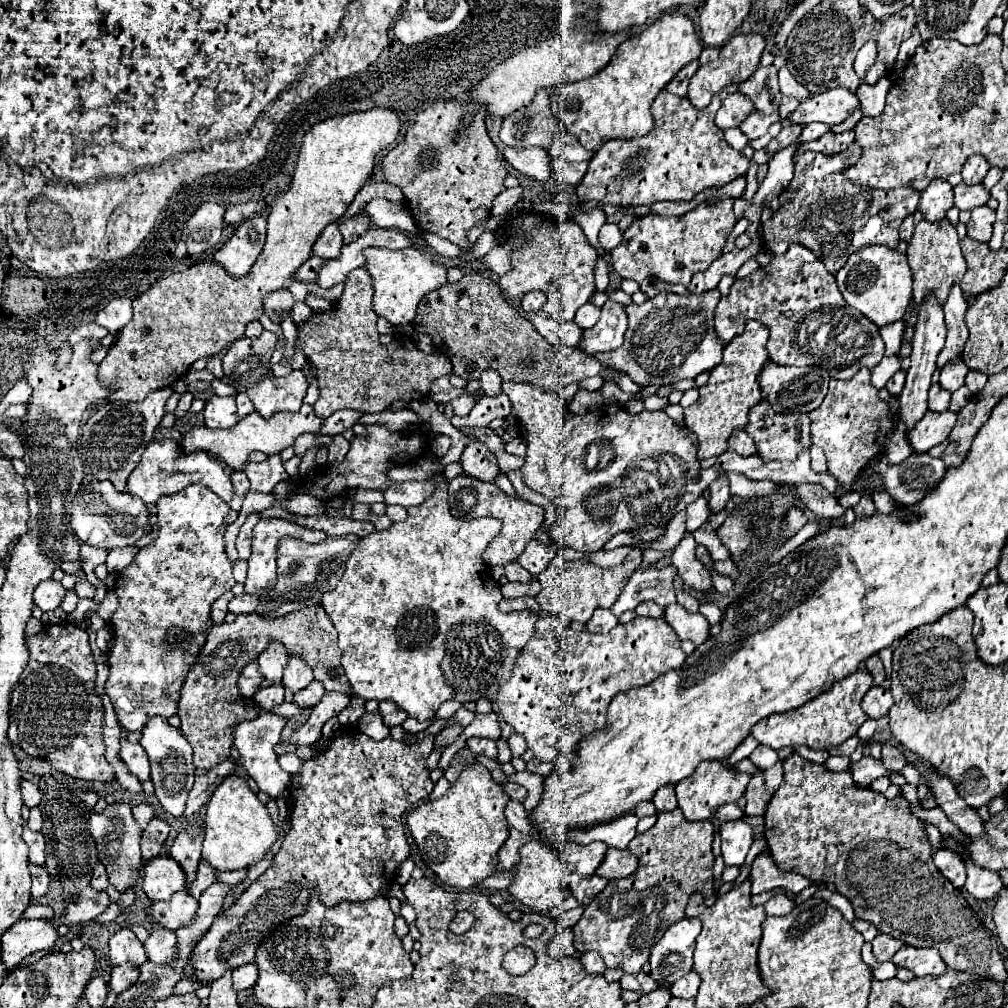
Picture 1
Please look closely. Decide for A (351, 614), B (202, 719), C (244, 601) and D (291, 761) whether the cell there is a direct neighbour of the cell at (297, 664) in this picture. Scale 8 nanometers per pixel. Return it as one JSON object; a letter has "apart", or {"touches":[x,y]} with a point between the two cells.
{"A":"apart","B":{"touches":[306,664]},"C":"apart","D":"apart"}

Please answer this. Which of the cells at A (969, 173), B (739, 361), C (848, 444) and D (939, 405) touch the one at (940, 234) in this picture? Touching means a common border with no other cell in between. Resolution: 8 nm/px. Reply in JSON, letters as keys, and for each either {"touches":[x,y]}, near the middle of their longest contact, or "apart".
{"A":"apart","B":"apart","C":"apart","D":"apart"}

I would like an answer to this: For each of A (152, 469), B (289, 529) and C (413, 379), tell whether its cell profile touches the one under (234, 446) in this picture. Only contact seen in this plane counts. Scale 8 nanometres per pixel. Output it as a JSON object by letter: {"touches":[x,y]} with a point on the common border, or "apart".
{"A":{"touches":[190,452]},"B":"apart","C":{"touches":[316,413]}}

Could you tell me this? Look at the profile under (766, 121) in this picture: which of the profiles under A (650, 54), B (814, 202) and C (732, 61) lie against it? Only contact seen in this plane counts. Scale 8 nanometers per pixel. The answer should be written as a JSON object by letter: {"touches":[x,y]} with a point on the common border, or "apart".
{"A":"apart","B":"apart","C":"apart"}

